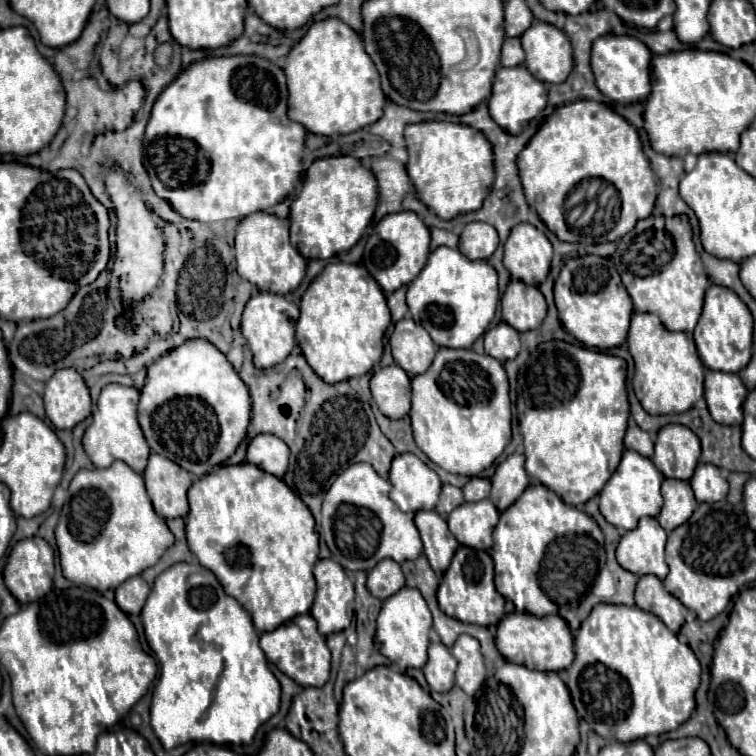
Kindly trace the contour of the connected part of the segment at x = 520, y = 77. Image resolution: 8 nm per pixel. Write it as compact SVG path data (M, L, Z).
M516 65L512 69L508 67L500 67L496 71L494 83L492 83L492 95L488 97L488 109L492 119L508 133L516 135L522 131L522 125L526 121L532 121L534 117L540 115L540 111L546 107L546 99L548 99L548 91L544 87L542 81L536 81L528 69L524 65Z

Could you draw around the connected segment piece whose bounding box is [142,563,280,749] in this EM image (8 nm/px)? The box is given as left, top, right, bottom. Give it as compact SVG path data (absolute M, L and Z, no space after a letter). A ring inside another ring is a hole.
M176 563L168 567L152 585L142 609L142 621L148 645L156 657L168 657L168 653L172 653L172 645L204 641L200 661L206 661L206 657L220 657L220 661L224 661L224 673L220 673L220 681L216 681L216 689L220 689L220 693L212 693L212 709L208 709L200 721L156 717L156 705L152 705L150 723L164 749L172 749L186 741L212 741L218 745L252 743L256 729L280 707L280 683L272 675L258 645L258 633L248 611L244 611L234 597L224 593L216 575L200 563ZM164 637L168 637L172 645L164 645Z

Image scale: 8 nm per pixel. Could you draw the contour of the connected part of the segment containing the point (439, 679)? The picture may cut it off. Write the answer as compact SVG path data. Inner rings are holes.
M430 643L428 647L428 663L422 667L430 689L434 691L448 691L454 685L454 671L456 659L452 657L450 649L444 643Z

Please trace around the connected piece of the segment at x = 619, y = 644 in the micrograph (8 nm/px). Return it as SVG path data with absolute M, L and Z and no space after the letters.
M600 603L592 609L592 613L586 617L586 621L582 621L578 633L576 633L576 657L574 663L568 667L568 689L572 695L572 701L576 705L578 715L600 735L606 739L616 739L616 741L634 741L634 739L642 739L646 735L662 735L668 731L678 729L692 713L692 709L696 707L694 703L694 693L700 685L700 663L696 659L696 655L692 653L692 649L684 643L678 641L678 637L654 615L654 613L646 613L642 609L628 607L628 605L608 605L608 603Z

